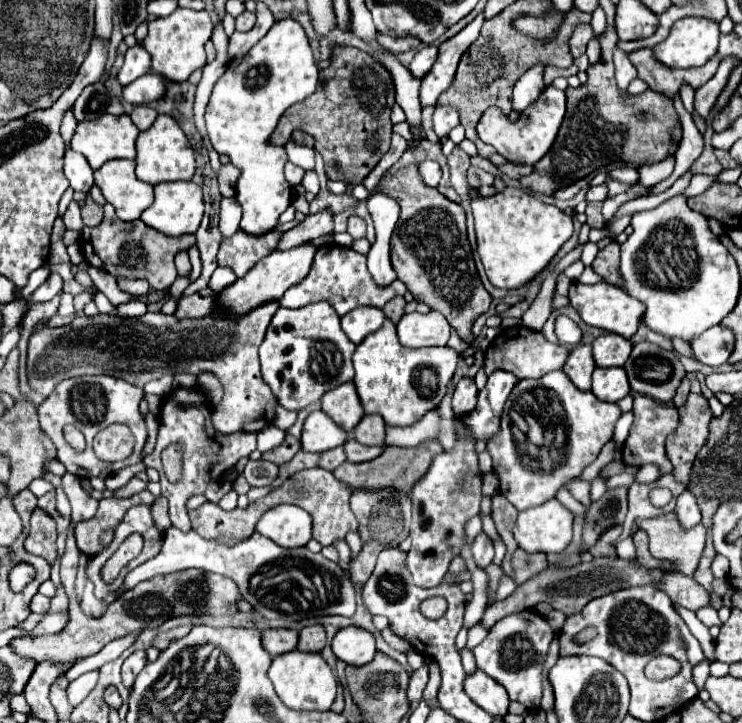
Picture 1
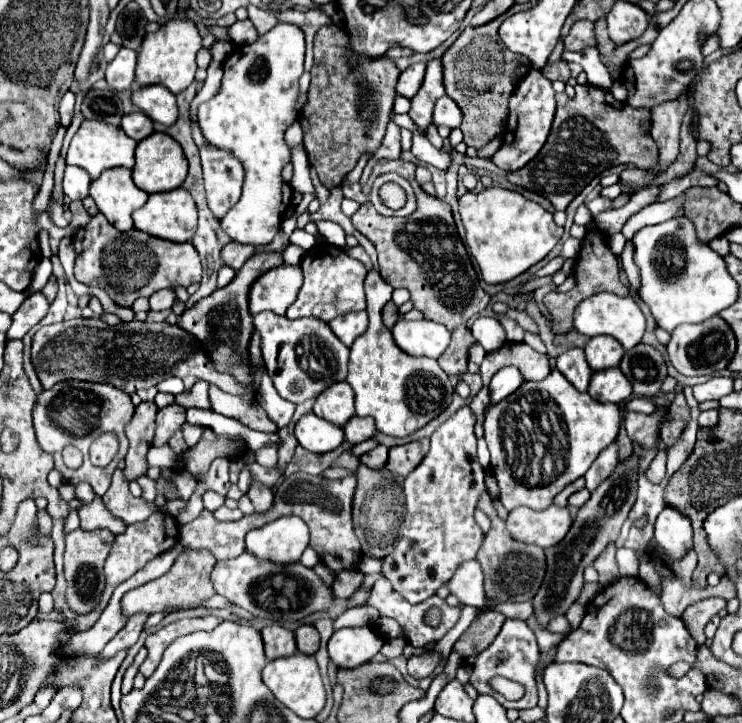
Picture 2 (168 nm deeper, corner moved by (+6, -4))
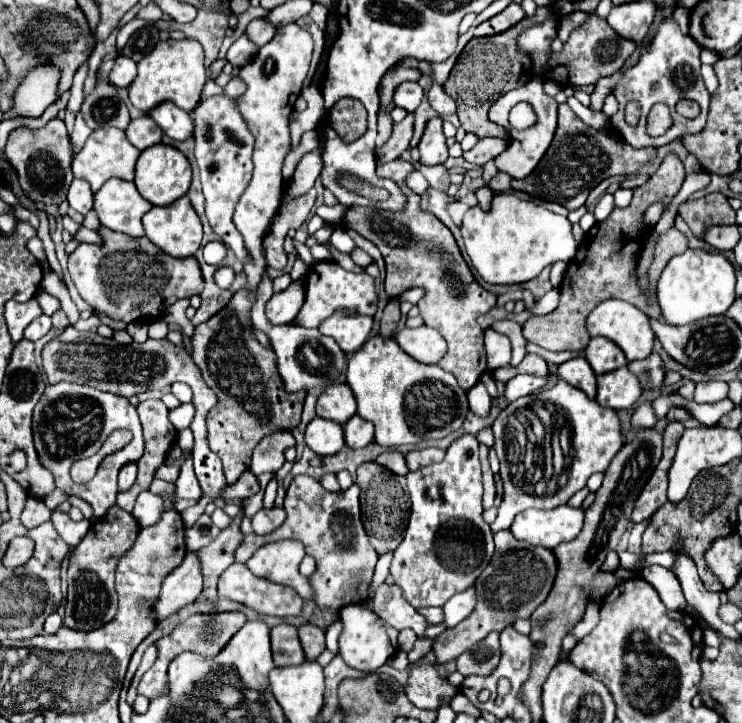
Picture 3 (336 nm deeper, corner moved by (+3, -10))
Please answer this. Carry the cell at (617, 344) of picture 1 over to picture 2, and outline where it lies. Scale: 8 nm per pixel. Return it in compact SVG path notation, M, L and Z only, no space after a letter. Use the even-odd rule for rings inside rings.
M594 336L586 344L586 360L592 370L606 370L620 364L624 356L622 344L612 336Z

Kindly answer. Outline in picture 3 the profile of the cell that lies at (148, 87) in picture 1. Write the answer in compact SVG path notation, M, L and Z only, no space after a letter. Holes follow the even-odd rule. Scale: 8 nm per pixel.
M163 102L149 112L149 116L163 128L163 132L173 140L187 140L193 138L193 118L189 112L177 108L171 102Z

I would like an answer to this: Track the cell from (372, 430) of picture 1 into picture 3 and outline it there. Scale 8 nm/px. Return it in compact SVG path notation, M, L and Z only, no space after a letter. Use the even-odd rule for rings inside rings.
M355 414L351 420L343 424L343 432L345 444L351 448L365 448L367 444L373 442L373 426L371 422L359 418L359 414Z

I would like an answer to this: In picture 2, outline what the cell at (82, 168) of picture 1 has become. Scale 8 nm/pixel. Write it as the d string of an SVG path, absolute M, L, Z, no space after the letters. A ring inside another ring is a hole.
M66 166L66 170L64 170L64 194L70 200L84 200L88 196L90 182L92 180L90 180L88 172L84 172L84 168Z

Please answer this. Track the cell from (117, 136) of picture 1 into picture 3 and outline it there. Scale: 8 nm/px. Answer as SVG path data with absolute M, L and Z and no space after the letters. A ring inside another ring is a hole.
M103 128L91 132L85 146L73 160L73 174L75 178L87 180L91 184L91 190L97 192L109 178L121 178L121 180L133 180L135 162L139 158L139 150L127 140L123 130L115 128Z

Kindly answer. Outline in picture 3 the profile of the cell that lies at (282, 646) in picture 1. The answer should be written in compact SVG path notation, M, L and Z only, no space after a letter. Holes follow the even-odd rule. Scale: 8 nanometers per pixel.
M279 624L271 628L271 648L275 666L297 666L305 660L295 626Z

